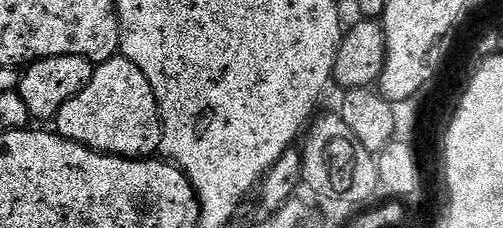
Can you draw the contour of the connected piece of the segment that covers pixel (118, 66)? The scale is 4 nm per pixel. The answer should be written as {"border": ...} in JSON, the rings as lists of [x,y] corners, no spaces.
{"border":[[[123,56],[111,58],[108,62],[99,63],[96,66],[94,76],[90,80],[90,84],[86,84],[86,88],[82,88],[82,92],[78,92],[78,96],[74,96],[70,100],[66,100],[66,104],[62,104],[60,111],[56,113],[54,119],[55,133],[62,138],[68,138],[72,142],[77,142],[83,146],[89,146],[91,150],[96,150],[99,154],[117,154],[119,158],[150,158],[153,157],[160,149],[160,109],[156,103],[154,92],[150,88],[150,80],[146,80],[146,76],[140,69],[132,63],[132,61]]]}

